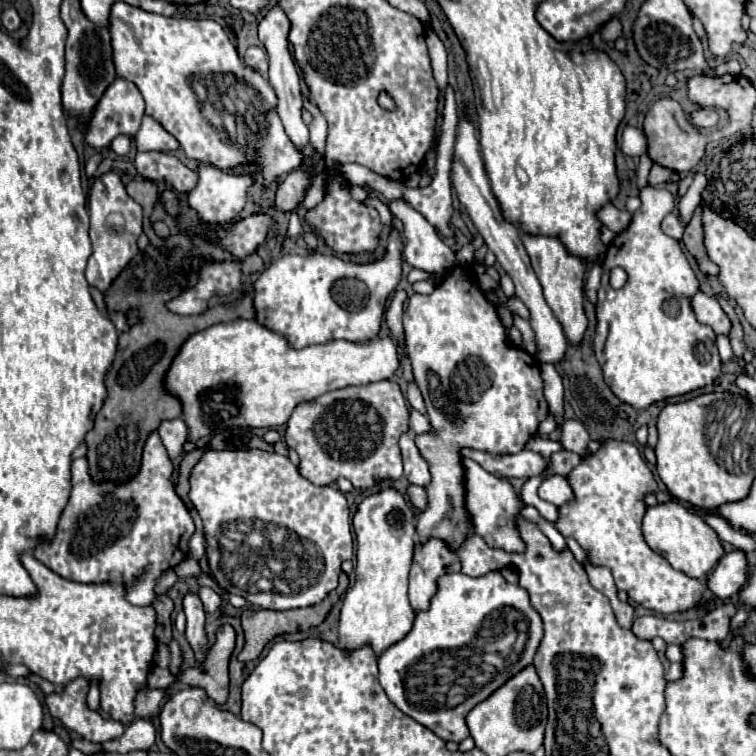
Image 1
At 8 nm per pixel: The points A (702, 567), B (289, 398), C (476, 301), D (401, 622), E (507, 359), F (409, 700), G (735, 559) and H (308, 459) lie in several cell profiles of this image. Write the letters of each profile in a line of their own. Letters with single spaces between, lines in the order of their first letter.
A
B
C E
D
F
G
H

